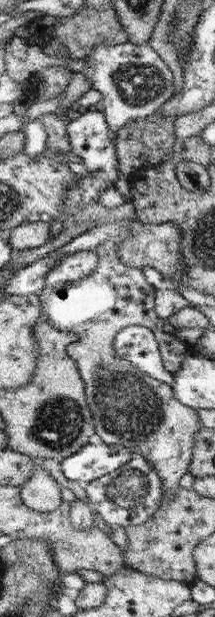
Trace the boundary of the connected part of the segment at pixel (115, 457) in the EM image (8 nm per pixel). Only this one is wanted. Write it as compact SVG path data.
M87 443L75 455L61 460L61 472L69 481L80 485L100 479L101 476L123 467L133 458L134 452L126 446Z

